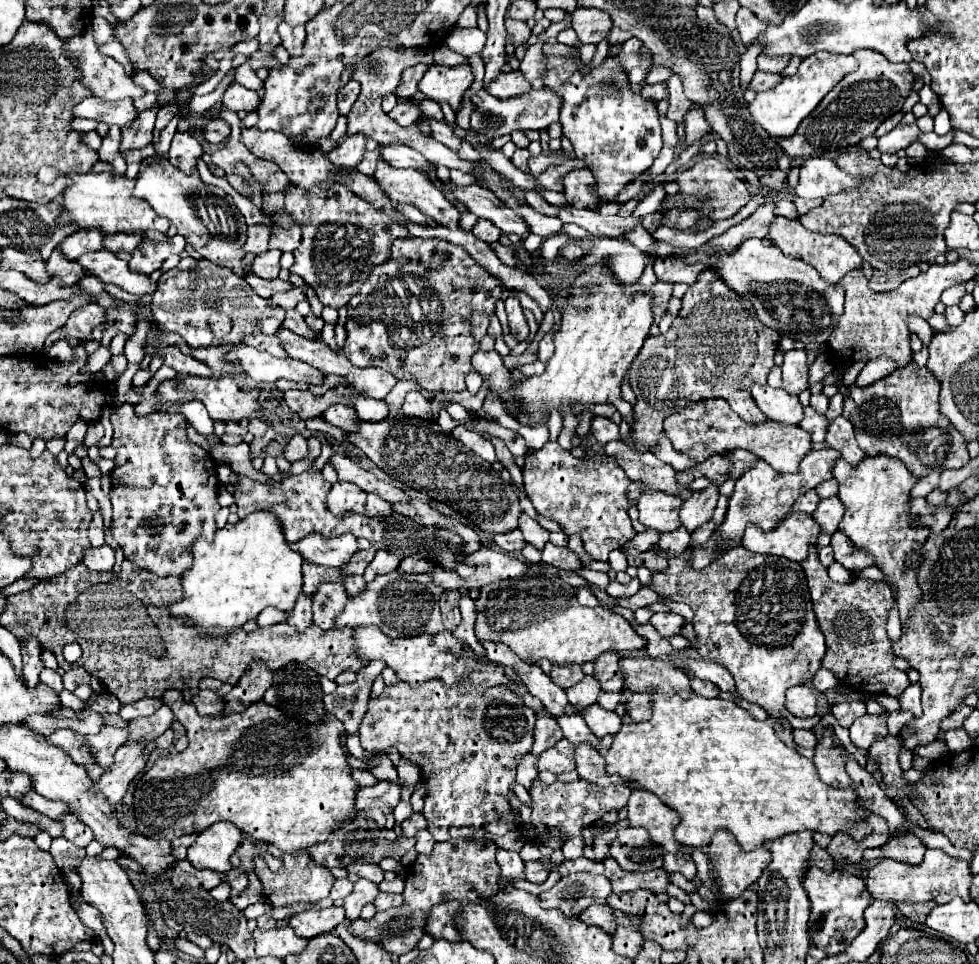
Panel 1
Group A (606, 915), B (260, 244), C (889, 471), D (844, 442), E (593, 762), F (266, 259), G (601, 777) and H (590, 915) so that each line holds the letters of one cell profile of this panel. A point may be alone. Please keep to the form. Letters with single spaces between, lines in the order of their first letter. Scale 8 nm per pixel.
A H
B
C
D
E G
F

